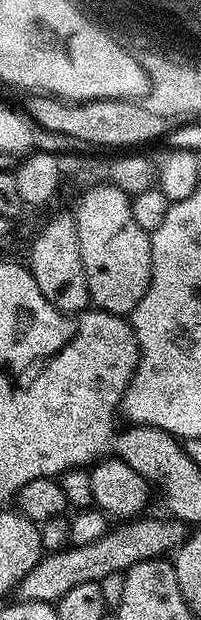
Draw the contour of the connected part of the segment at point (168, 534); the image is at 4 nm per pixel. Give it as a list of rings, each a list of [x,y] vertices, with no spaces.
[[[171,518],[143,519],[128,519],[120,523],[123,524],[120,528],[112,527],[104,536],[97,538],[97,542],[89,542],[89,546],[68,546],[59,552],[44,554],[37,566],[33,566],[33,570],[29,570],[25,578],[21,578],[17,589],[18,599],[55,604],[66,592],[73,590],[73,586],[81,586],[81,582],[98,582],[109,578],[109,574],[126,573],[128,568],[137,566],[137,562],[157,560],[174,553],[184,539],[184,525]]]

